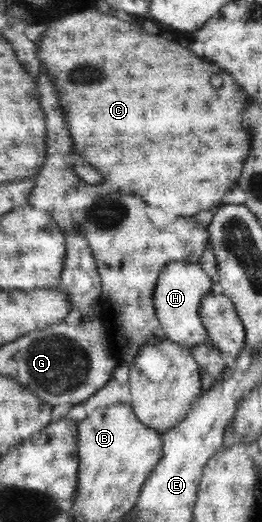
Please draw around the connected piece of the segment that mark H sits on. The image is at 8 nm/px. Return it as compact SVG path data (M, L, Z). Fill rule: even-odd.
M176 260L168 262L162 268L153 301L156 316L168 340L189 348L208 342L208 333L199 312L202 300L212 293L212 282L204 267L200 267L195 261Z

